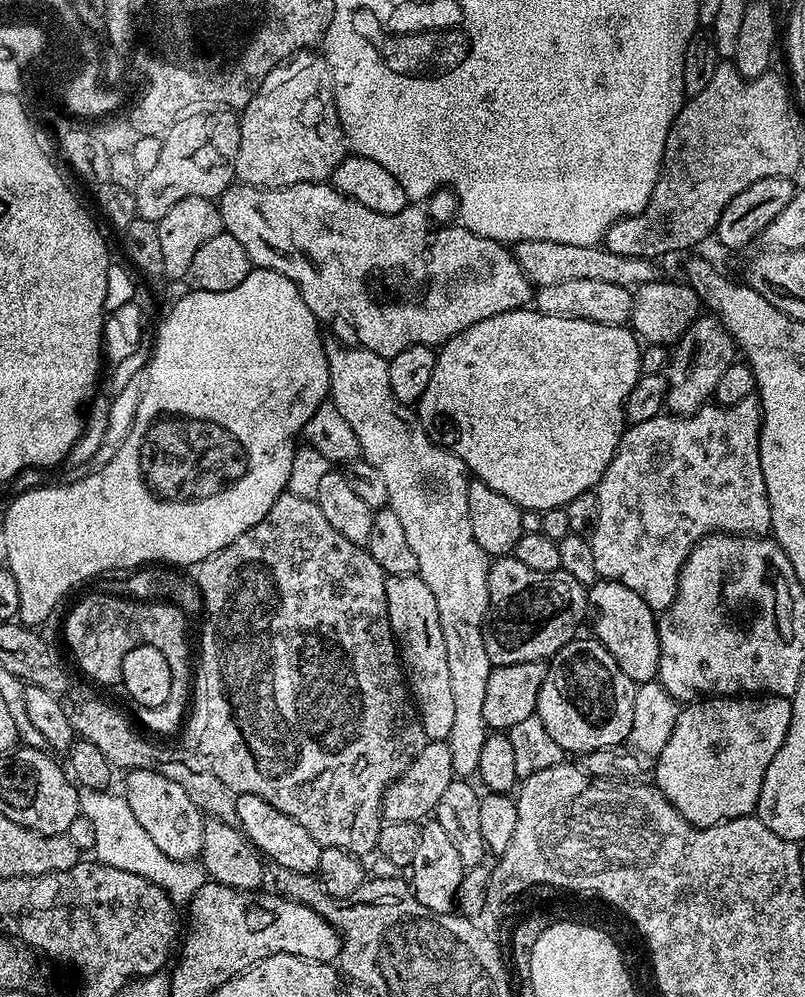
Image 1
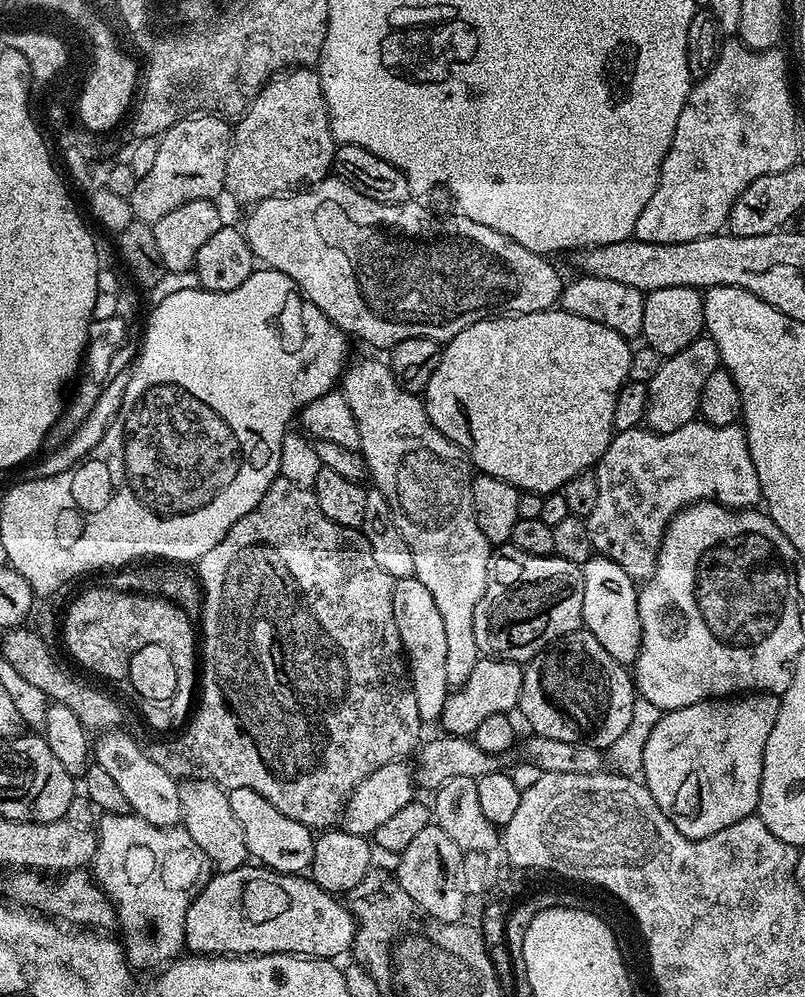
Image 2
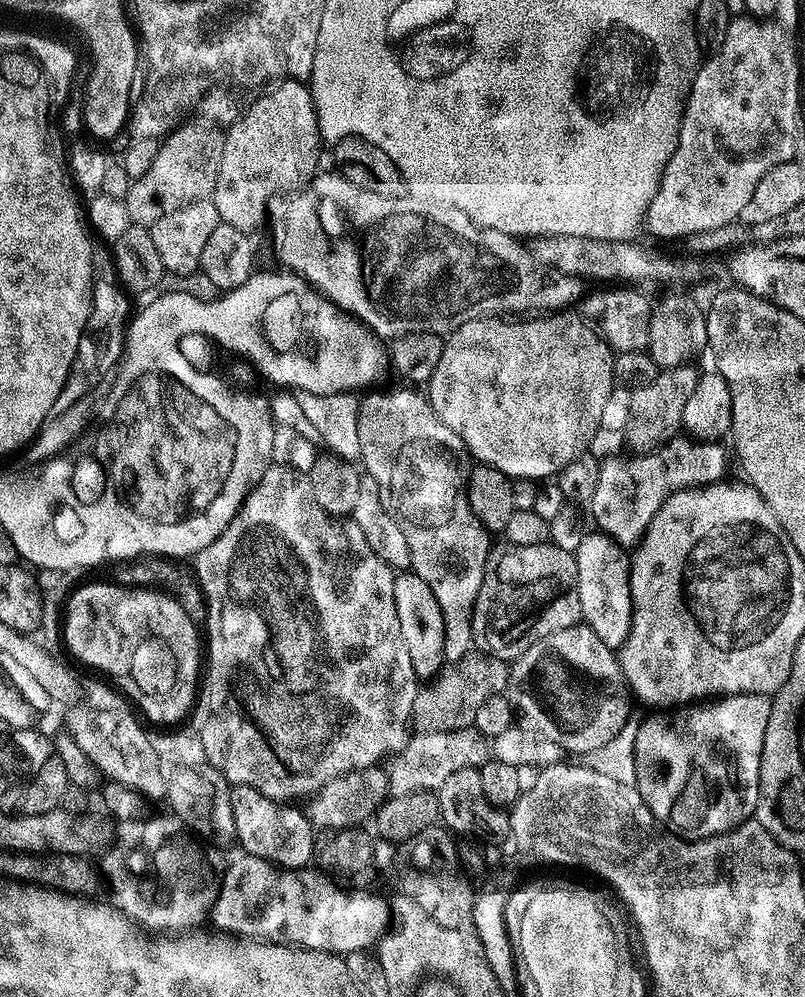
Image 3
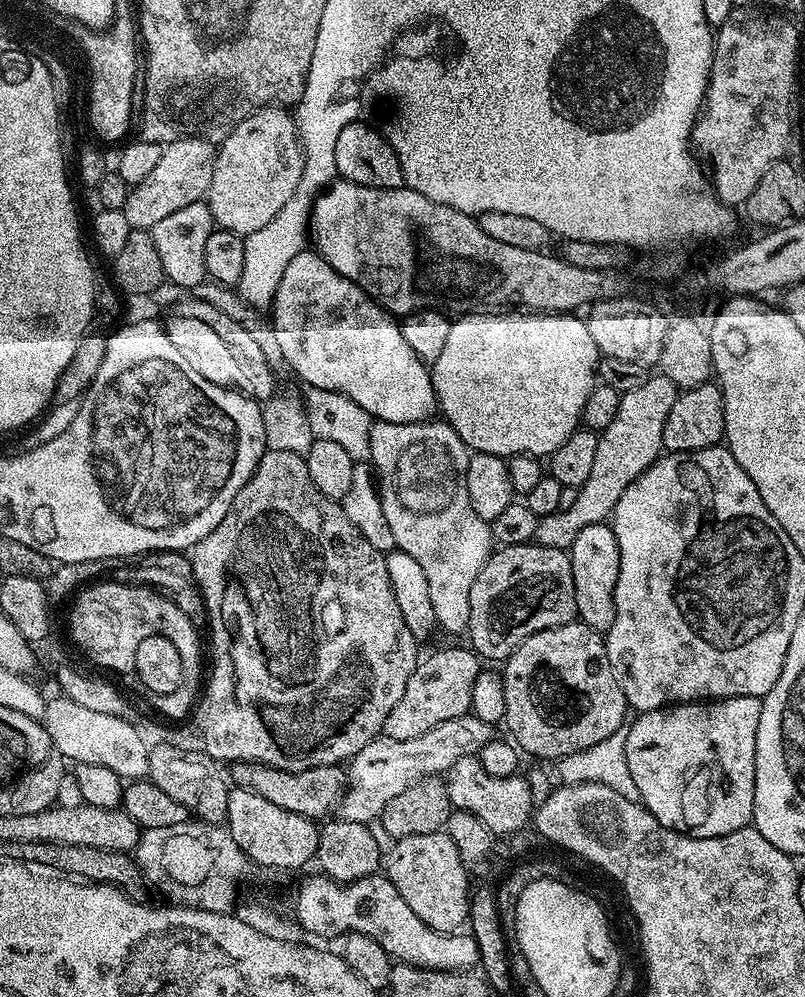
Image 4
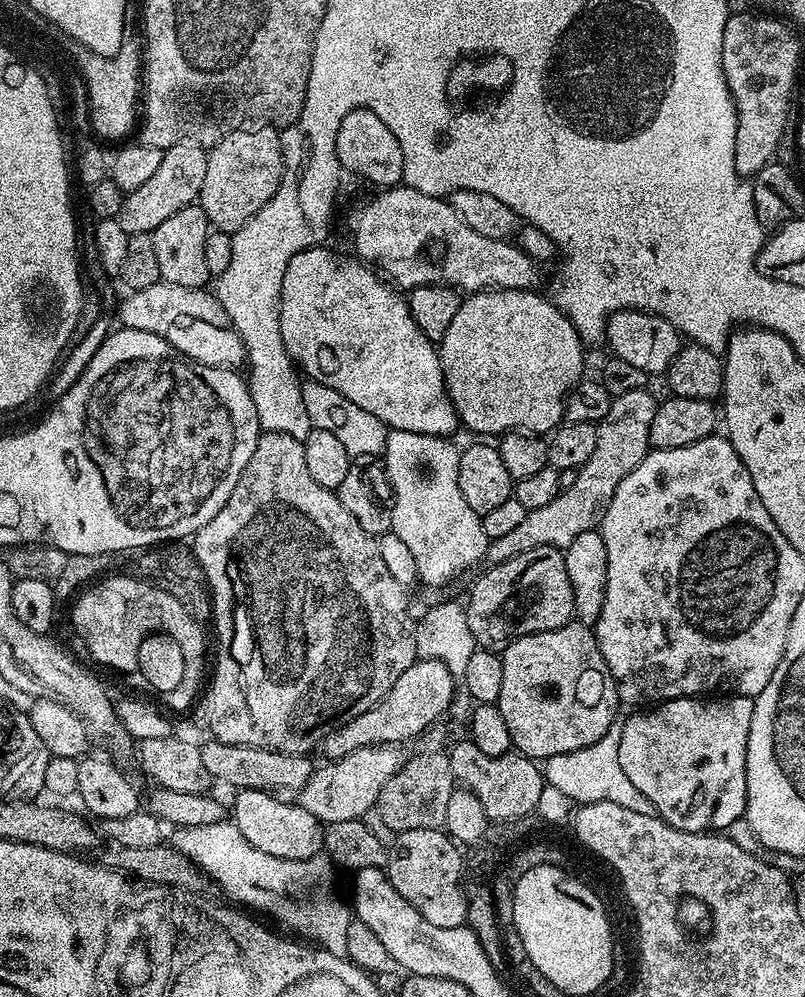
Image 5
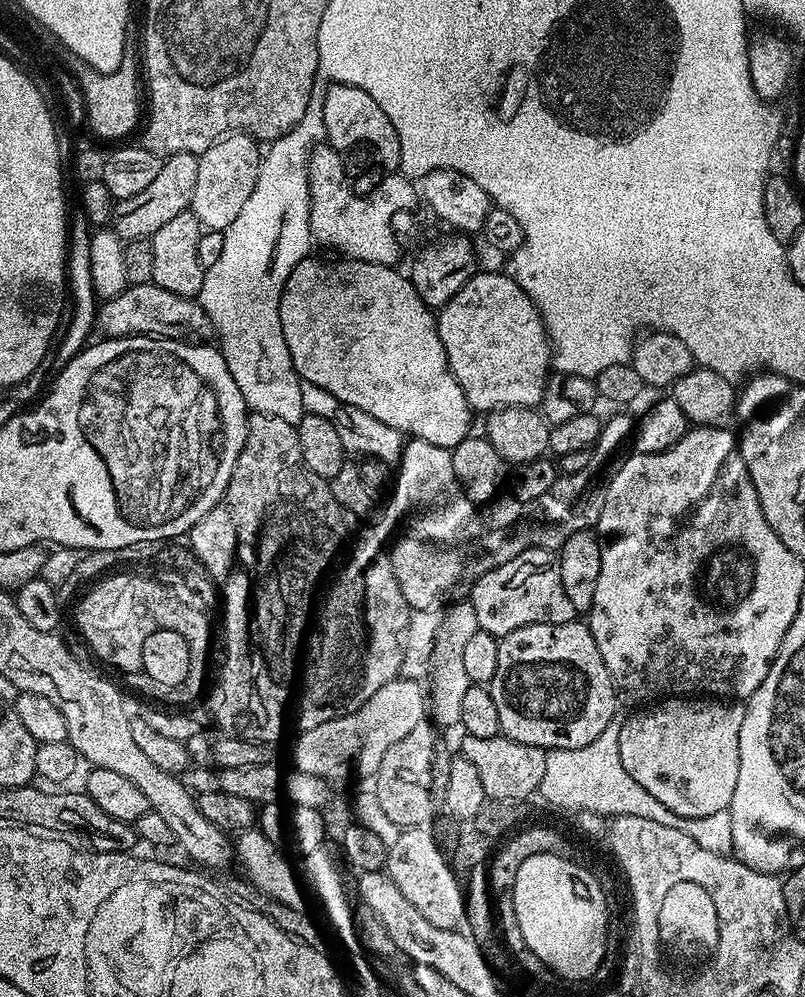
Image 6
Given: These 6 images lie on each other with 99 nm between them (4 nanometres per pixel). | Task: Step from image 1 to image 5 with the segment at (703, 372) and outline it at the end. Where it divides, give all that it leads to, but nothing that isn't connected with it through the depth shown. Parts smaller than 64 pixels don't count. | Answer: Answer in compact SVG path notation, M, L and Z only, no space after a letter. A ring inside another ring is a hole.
M647 387L630 390L630 394L612 397L612 405L606 418L596 425L598 442L594 446L594 454L590 454L590 462L576 469L577 478L569 489L561 491L552 502L538 509L529 511L522 518L521 525L511 534L491 541L486 557L489 565L501 564L510 558L518 558L518 554L526 554L535 548L550 546L566 549L578 534L599 529L602 518L610 506L610 498L614 498L614 490L618 490L618 482L642 462L642 458L650 451L648 435L650 422L654 422L657 397L648 393Z

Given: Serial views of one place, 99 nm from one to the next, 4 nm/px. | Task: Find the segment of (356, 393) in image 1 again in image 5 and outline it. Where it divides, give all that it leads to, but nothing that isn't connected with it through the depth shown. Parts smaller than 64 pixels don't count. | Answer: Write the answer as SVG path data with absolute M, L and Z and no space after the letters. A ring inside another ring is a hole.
M392 430L382 453L392 487L391 531L414 554L417 577L434 588L483 561L490 543L486 530L482 530L482 517L462 498L462 486L458 486L461 449L452 442L443 436Z

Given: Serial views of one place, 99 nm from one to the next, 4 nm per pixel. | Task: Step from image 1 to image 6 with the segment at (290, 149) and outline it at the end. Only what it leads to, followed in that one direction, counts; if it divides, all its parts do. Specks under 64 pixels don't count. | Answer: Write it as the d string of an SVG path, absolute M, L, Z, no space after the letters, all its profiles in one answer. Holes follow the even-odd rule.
M229 134L198 156L198 179L194 185L194 198L190 211L208 230L223 230L238 218L242 206L254 194L254 182L258 182L258 170L262 148L253 137Z

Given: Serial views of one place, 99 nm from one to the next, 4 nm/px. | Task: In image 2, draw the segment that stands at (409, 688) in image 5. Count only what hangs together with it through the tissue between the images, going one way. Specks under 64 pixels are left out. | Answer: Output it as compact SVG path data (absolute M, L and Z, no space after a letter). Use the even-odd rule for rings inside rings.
M482 658L474 666L470 678L455 690L449 691L448 701L438 724L449 736L471 737L478 730L478 725L490 718L490 714L508 714L519 705L522 694L524 669L515 660L498 660Z

